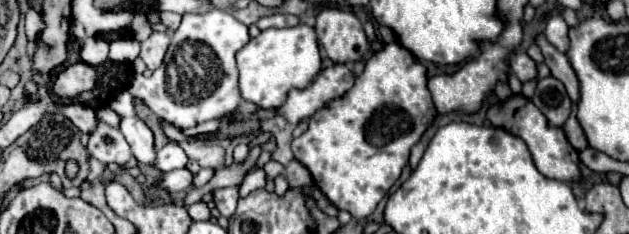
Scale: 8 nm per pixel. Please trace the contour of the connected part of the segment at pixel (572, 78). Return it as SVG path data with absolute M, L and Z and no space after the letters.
M538 36L536 44L540 46L544 58L546 58L546 66L550 68L552 76L562 80L564 86L566 86L566 92L570 96L570 100L574 104L578 104L578 98L580 98L580 86L578 86L578 76L574 74L574 68L570 66L570 60L566 58L566 54L558 52L544 36Z

